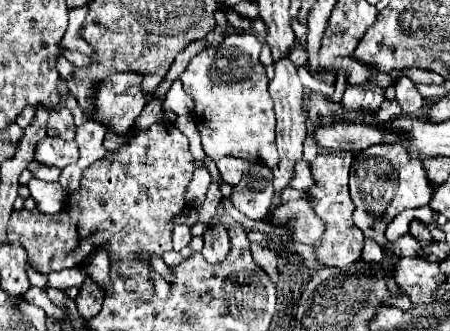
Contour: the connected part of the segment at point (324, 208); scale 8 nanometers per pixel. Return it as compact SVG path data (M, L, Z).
M343 150L343 152L331 152L331 154L317 154L317 158L311 162L311 174L315 178L315 184L305 190L305 202L311 204L315 214L323 220L325 232L315 244L315 256L319 264L325 266L337 266L337 268L347 268L353 262L357 262L363 254L363 242L365 236L363 232L351 222L351 212L353 212L353 202L349 198L349 188L347 188L347 176L351 162L355 158L355 152Z

